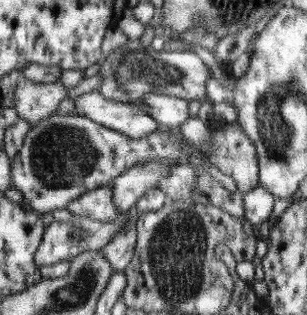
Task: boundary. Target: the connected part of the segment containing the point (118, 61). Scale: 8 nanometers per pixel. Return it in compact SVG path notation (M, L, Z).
M128 38L124 46L116 48L108 58L102 57L102 68L98 74L103 80L98 91L108 99L122 103L140 102L142 94L156 93L176 96L184 100L198 102L210 101L206 81L211 70L202 58L192 50L172 51L157 50L152 45L144 47L139 38Z

